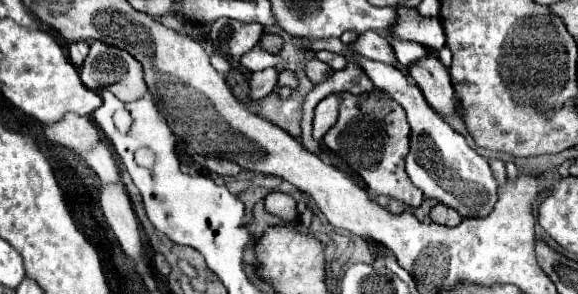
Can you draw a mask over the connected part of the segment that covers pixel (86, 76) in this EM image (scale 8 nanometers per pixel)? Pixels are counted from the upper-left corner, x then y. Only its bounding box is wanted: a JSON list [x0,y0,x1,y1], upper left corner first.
[80,41,146,101]

